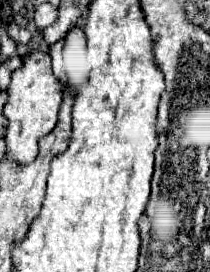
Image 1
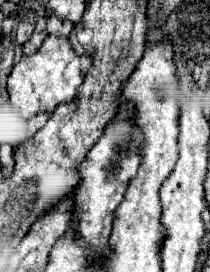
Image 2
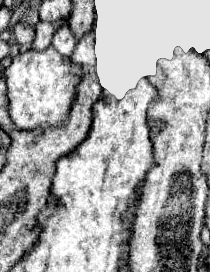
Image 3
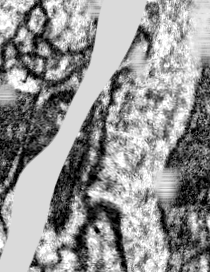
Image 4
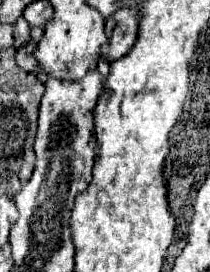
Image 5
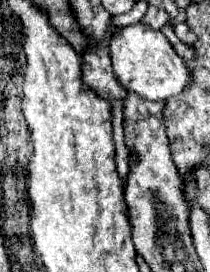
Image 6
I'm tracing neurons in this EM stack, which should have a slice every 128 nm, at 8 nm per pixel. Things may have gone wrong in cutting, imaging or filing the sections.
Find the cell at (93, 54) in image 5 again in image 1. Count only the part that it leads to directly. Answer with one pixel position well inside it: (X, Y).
(35, 96)

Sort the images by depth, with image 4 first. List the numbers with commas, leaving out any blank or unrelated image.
4, 5, 6, 2, 3, 1

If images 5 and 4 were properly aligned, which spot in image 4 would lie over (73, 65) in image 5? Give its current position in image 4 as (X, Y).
(65, 61)

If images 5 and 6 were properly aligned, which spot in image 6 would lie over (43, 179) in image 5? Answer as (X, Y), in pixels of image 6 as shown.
(166, 179)

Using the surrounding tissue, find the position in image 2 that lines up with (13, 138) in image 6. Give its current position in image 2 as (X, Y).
(196, 138)

